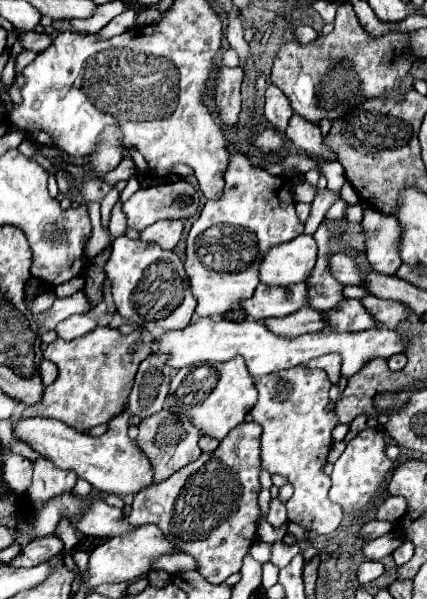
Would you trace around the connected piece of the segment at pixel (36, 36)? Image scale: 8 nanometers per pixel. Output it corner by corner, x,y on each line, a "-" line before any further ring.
20,31
18,41
22,43
24,49
38,51
38,53
44,51
52,43
52,39
46,33
36,33
36,31

